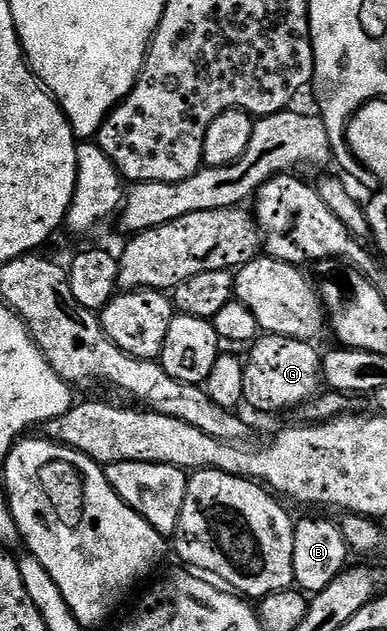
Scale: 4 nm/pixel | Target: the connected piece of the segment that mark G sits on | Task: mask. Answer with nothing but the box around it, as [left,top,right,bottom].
[244,334,322,411]

